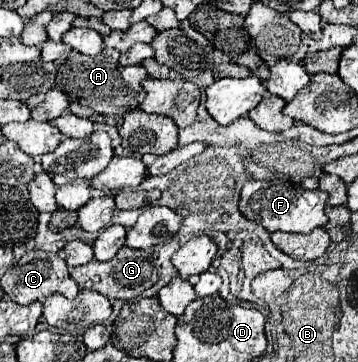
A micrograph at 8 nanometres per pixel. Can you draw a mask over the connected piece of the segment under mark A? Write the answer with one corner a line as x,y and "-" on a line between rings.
109,48
101,50
97,56
85,56
71,50
71,56
67,56
67,60
63,60
63,64
57,66
57,86
71,100
77,100
81,106
93,108
97,114
105,114
105,116
125,114
137,108
139,100
143,100
141,82
143,78
147,78
147,72
143,66
123,68
117,60
119,60
119,52

